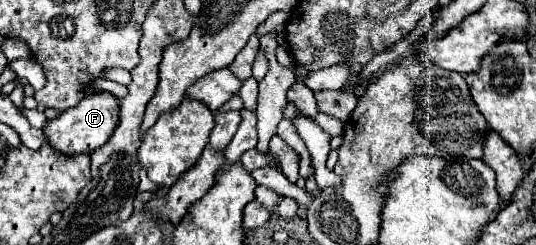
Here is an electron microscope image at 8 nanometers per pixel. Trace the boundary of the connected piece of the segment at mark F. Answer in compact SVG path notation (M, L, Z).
M101 92L101 94L91 94L89 98L83 98L75 108L61 112L53 120L47 120L43 132L47 142L53 144L53 148L61 154L69 154L69 156L89 154L107 142L117 122L119 122L119 100L109 92Z

